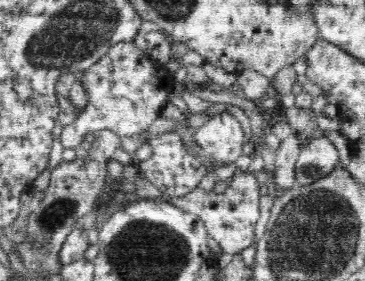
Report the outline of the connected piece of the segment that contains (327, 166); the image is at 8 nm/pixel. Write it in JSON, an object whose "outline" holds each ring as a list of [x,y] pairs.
{"outline":[[[326,133],[302,144],[300,153],[294,169],[297,187],[312,184],[327,176],[340,162],[339,152]]]}

